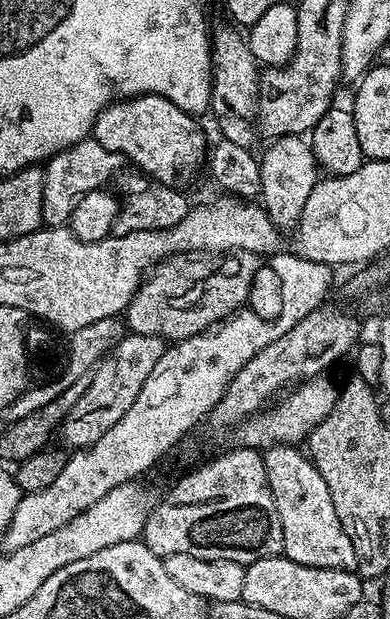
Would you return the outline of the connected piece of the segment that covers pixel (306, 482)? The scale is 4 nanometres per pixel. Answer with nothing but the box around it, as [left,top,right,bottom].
[263,444,356,571]

